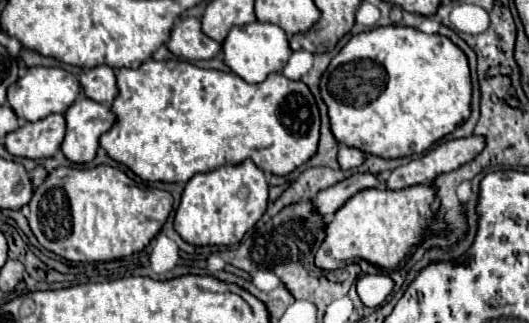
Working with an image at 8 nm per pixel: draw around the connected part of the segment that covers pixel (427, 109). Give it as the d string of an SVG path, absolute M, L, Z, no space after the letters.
M405 25L377 27L367 33L353 35L333 57L321 79L321 97L329 107L335 139L383 159L419 155L445 135L453 133L471 115L471 93L473 87L467 55L443 35L427 35Z

